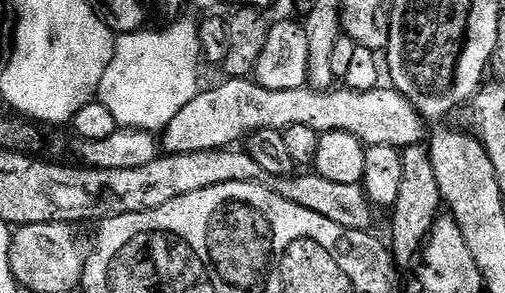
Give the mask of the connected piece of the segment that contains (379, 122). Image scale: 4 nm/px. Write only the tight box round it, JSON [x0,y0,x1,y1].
[159,79,426,154]

